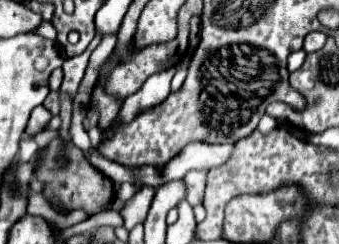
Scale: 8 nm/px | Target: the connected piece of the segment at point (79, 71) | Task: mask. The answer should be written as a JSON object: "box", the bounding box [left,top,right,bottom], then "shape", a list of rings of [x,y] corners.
{"box":[61,35,101,99],"shape":[[[95,35],[93,43],[89,45],[89,49],[83,53],[83,55],[77,55],[77,57],[71,57],[65,61],[63,65],[63,73],[65,73],[65,79],[63,79],[63,85],[61,85],[61,93],[67,93],[71,99],[75,99],[77,91],[79,91],[79,85],[81,85],[81,79],[85,75],[85,69],[87,69],[87,63],[89,63],[89,57],[93,53],[93,49],[101,43],[101,35]]]}

